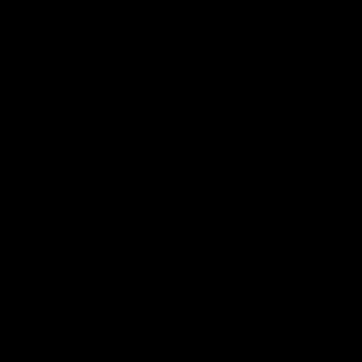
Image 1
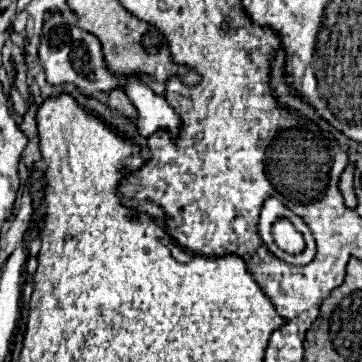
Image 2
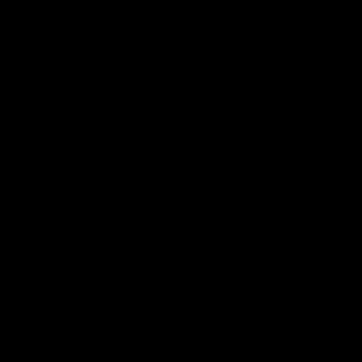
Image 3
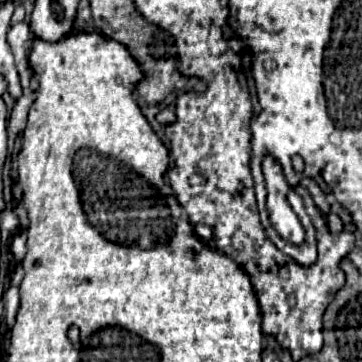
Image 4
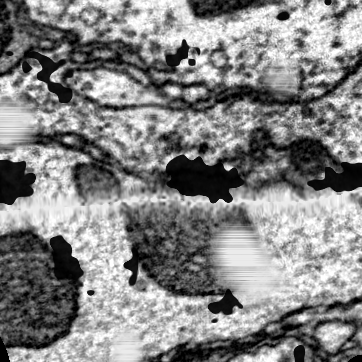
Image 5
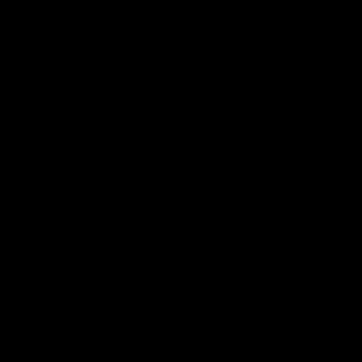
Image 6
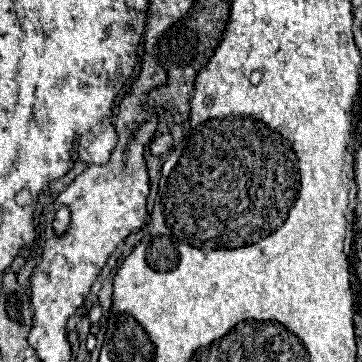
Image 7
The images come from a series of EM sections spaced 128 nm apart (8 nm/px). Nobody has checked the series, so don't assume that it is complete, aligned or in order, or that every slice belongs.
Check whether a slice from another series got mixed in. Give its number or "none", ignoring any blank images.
none

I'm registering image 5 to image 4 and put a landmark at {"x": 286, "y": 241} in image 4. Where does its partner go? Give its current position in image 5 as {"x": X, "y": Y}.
{"x": 88, "y": 95}

